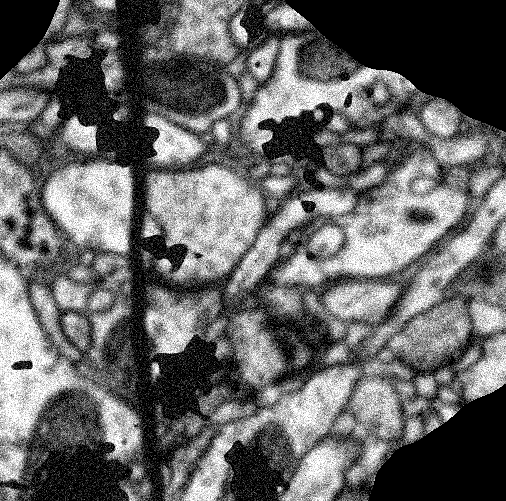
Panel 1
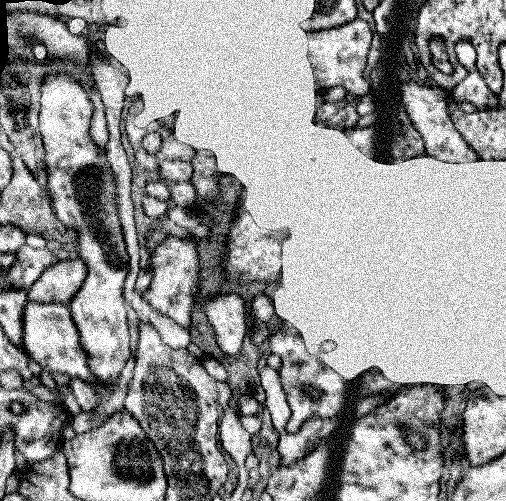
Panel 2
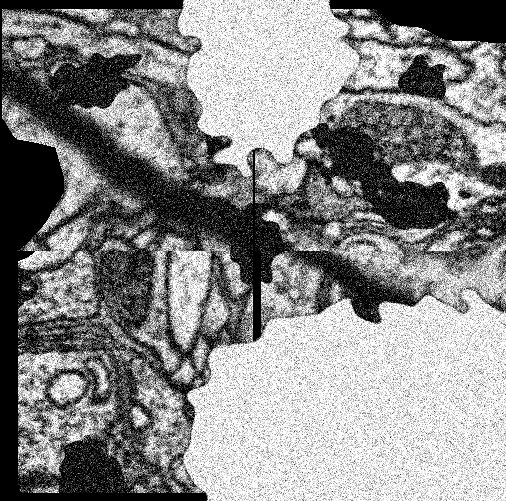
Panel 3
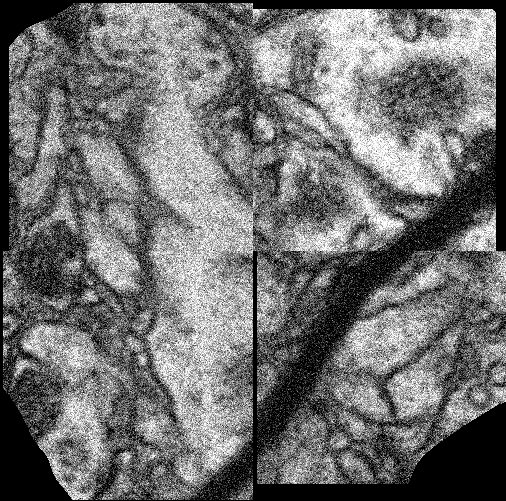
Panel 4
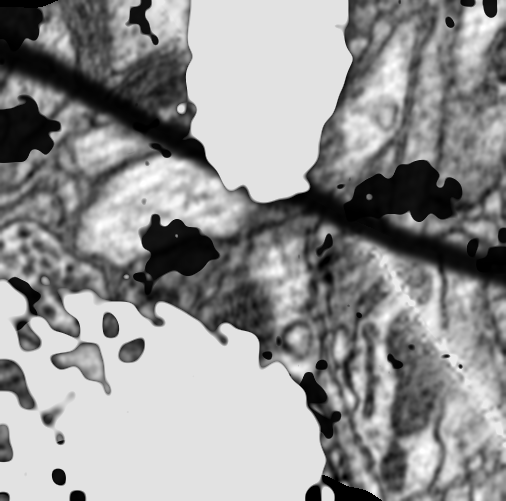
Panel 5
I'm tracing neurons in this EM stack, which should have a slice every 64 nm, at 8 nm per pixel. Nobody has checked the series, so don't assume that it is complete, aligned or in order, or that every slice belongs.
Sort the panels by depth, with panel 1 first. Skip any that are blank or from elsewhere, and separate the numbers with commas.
1, 3, 5, 4, 2

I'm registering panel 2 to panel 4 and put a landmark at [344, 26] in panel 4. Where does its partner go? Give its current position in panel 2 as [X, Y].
[413, 486]

